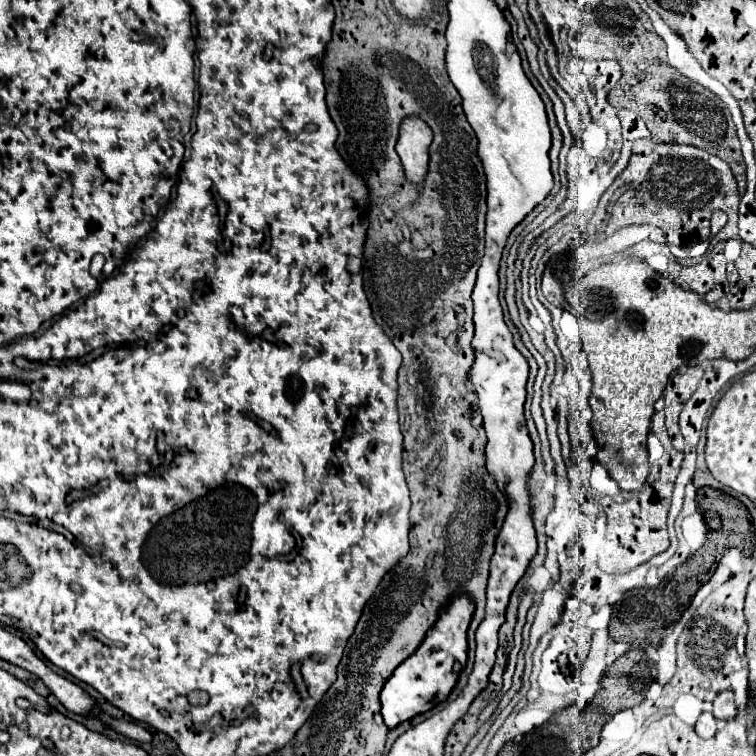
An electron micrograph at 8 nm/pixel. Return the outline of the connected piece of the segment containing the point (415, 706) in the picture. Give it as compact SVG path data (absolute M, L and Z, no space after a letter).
M457 595L439 611L439 619L435 627L427 631L423 643L405 663L401 663L393 675L387 679L381 691L381 713L387 727L397 727L399 723L413 719L419 713L433 709L443 703L459 677L459 663L467 661L467 627L471 623L471 615L475 611L475 603L471 603L469 595Z

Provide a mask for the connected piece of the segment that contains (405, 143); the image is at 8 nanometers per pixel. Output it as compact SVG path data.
M417 117L403 119L399 127L399 141L397 141L397 153L401 157L405 175L411 183L419 183L427 175L427 163L429 163L429 145L433 141L431 127Z

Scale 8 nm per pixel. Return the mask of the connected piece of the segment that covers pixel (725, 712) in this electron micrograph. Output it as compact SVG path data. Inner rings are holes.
M723 691L717 695L717 699L713 701L713 715L717 719L733 719L737 715L737 709L735 709L735 695L733 691Z

